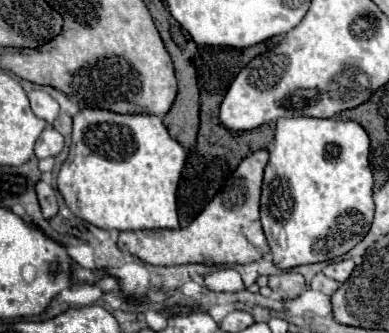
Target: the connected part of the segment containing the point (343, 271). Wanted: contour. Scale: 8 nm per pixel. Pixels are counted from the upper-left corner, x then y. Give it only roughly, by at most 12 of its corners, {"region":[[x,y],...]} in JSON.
{"region":[[352,259],[328,263],[324,275],[346,281],[355,269]]}

